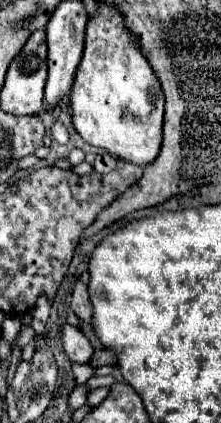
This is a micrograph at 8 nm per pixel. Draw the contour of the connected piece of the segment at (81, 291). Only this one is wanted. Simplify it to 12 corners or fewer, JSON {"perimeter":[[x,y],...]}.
{"perimeter":[[76,283],[70,309],[92,325],[92,303],[88,287]]}

